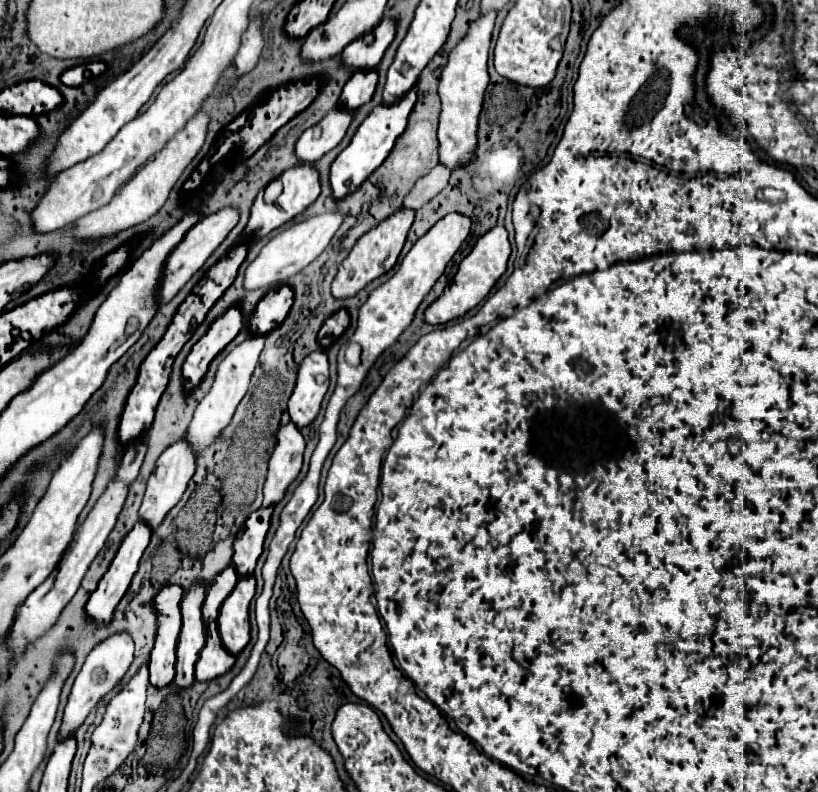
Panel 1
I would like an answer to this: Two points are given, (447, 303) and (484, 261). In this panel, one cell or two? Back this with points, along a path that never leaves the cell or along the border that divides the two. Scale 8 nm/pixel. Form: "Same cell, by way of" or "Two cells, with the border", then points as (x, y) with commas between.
Same cell, by way of (472, 286)

